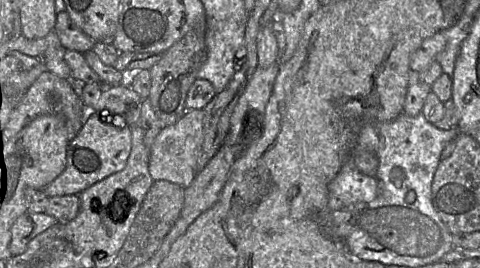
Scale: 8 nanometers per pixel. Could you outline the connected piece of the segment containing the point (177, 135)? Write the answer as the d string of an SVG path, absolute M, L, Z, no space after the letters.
M186 110L175 124L159 132L149 149L149 172L154 181L168 181L184 189L193 182L203 142L203 117L203 110Z

